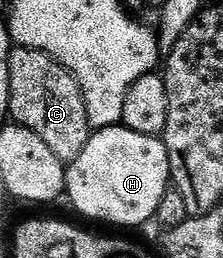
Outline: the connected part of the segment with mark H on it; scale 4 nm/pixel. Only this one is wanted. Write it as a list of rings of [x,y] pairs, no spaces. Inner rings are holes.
[[[123,124],[120,126],[112,126],[106,130],[99,130],[90,133],[87,140],[87,148],[83,148],[83,152],[79,152],[79,156],[75,161],[68,163],[65,172],[65,189],[67,191],[67,199],[85,218],[94,218],[97,222],[110,222],[113,226],[141,226],[148,218],[152,219],[156,215],[159,208],[159,200],[163,200],[163,196],[171,188],[171,179],[169,176],[169,157],[167,156],[167,148],[164,141],[160,137],[151,134],[140,134],[134,130],[128,130]]]

